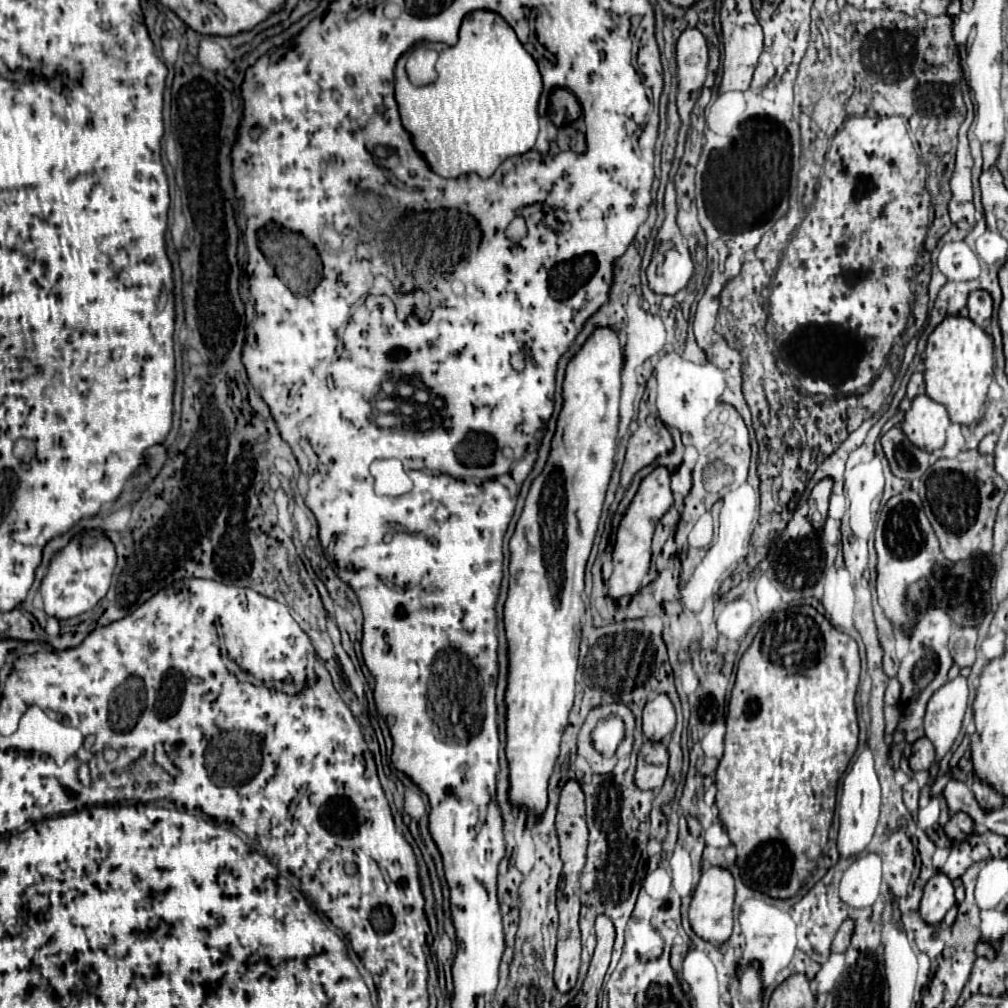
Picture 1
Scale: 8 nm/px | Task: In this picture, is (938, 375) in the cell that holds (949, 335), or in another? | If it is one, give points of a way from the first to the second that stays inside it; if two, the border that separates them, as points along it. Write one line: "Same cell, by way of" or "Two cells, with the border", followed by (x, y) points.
Same cell, by way of (949, 354)

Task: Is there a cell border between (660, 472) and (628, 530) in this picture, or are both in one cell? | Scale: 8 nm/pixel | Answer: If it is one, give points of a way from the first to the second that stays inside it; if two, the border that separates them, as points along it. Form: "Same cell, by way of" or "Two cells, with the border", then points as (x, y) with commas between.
Same cell, by way of (651, 478), (639, 518)

